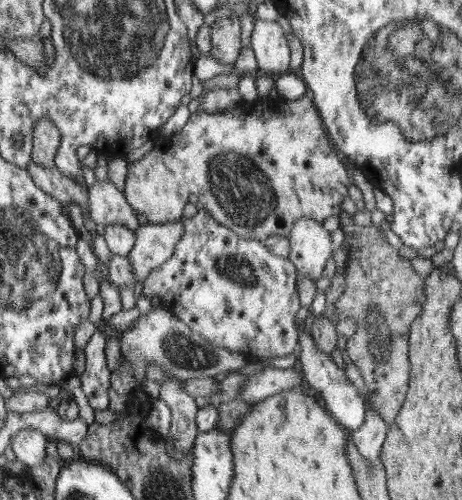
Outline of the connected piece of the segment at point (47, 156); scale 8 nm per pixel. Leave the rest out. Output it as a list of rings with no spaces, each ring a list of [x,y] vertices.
[[[42,118],[34,127],[32,161],[54,168],[60,143],[61,134],[56,123],[50,118]]]

